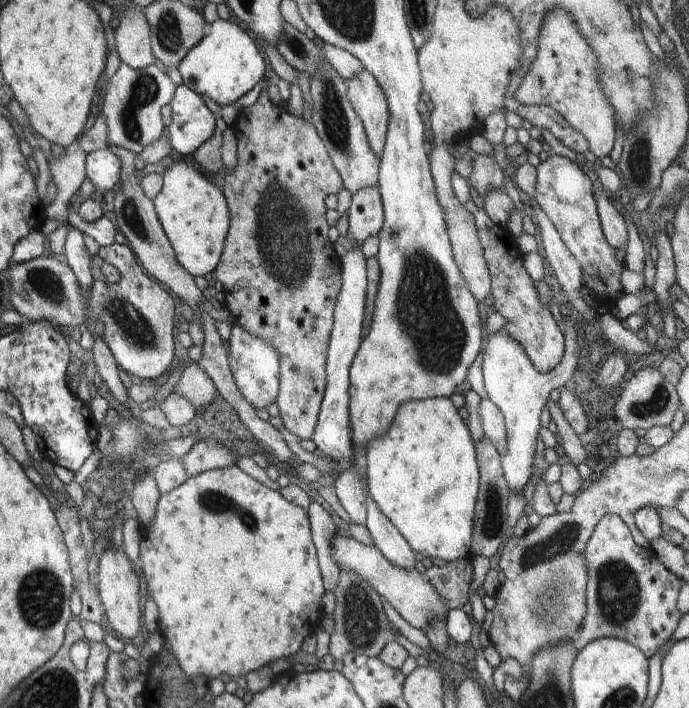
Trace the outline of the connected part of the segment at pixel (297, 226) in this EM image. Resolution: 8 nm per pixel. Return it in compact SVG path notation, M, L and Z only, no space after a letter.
M263 89L259 94L258 100L252 106L241 112L235 120L237 122L251 122L254 126L254 136L246 136L236 129L235 137L237 140L237 165L231 171L226 170L224 176L224 193L229 208L229 229L224 241L222 260L214 269L217 280L223 284L225 295L225 305L230 311L234 324L242 327L250 336L256 337L265 343L272 345L279 354L279 393L276 399L276 406L279 408L279 416L283 425L299 439L309 439L314 432L317 418L321 409L325 386L327 385L327 374L325 366L329 351L329 340L333 329L333 312L337 305L337 298L342 286L342 265L340 257L334 248L333 242L329 239L329 224L325 216L327 208L324 199L329 194L338 194L343 189L343 180L340 173L336 170L330 155L324 146L324 142L318 136L317 130L310 120L305 121L302 117L296 118L289 114L285 106L274 105L268 96L269 90Z

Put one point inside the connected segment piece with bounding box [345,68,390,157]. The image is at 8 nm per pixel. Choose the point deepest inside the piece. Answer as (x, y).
(366, 96)

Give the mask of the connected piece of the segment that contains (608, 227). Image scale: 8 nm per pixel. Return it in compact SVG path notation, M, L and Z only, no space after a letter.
M594 190L597 211L605 239L610 243L612 248L618 250L621 246L627 249L628 240L628 222L616 211L612 200L608 198L607 192Z

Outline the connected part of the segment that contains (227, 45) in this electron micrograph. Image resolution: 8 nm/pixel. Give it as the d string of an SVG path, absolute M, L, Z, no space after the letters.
M218 19L211 24L210 34L204 35L204 38L188 51L178 69L184 85L201 97L212 98L223 107L236 102L265 78L264 59L258 44L248 32L230 21Z

